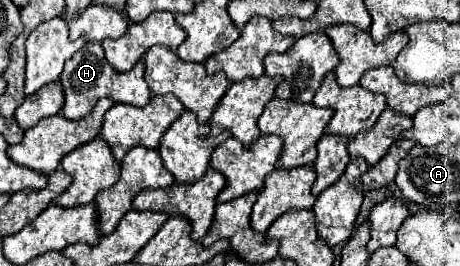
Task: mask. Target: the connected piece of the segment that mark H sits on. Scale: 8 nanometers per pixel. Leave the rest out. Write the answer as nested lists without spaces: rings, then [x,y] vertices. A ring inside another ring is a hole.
[[[85,43],[81,51],[77,51],[67,63],[65,63],[65,69],[61,73],[61,85],[63,85],[63,91],[65,91],[65,105],[61,109],[61,113],[67,117],[67,119],[81,119],[85,117],[97,103],[97,99],[101,97],[111,97],[115,103],[129,103],[129,105],[137,105],[137,107],[143,107],[151,101],[151,93],[149,93],[149,87],[143,79],[143,73],[145,73],[145,67],[141,61],[135,63],[135,67],[127,73],[119,73],[115,71],[105,55],[103,55],[103,49],[101,49],[101,43]]]

